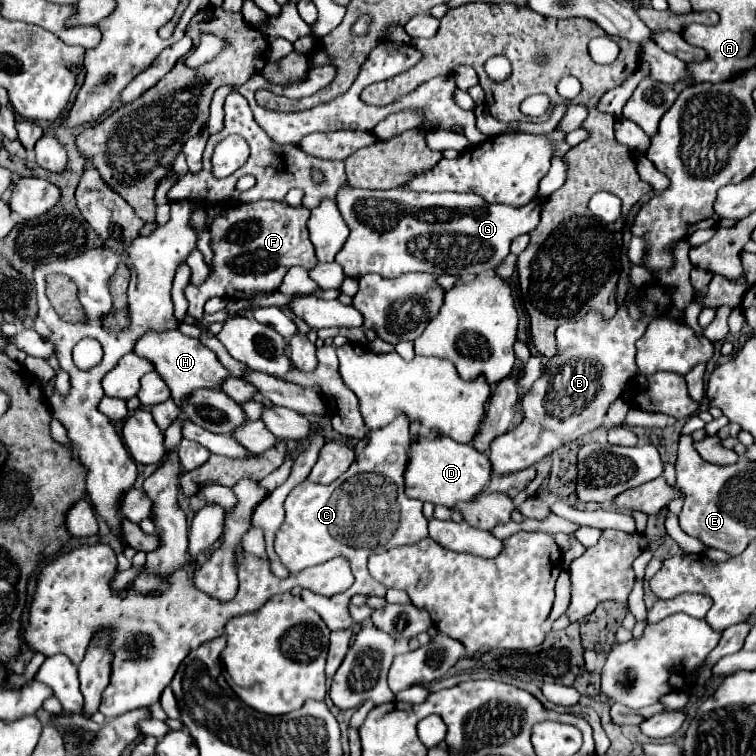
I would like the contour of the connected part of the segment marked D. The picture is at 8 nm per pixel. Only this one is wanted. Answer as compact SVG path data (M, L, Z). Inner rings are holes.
M437 430L419 434L417 442L411 442L407 454L409 460L405 468L405 492L409 498L417 498L421 502L453 508L455 502L477 496L491 478L491 464L485 454L477 452L471 444L461 444L441 436Z

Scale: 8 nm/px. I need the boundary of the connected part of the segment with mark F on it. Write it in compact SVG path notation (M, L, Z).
M257 200L253 204L231 206L219 216L215 216L209 224L211 234L211 250L213 264L207 280L201 286L187 284L187 312L193 312L193 317L201 320L204 306L213 296L227 298L251 298L253 294L265 290L279 290L283 276L289 268L301 266L307 272L317 266L313 244L307 234L309 210L305 206L291 208L285 202L275 200Z

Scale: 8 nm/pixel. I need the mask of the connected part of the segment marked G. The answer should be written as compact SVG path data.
M349 186L337 194L337 206L351 234L337 252L335 262L343 268L345 276L351 278L371 272L383 278L397 278L405 272L429 272L469 280L477 274L497 270L509 254L511 240L535 230L543 210L541 200L513 208L489 204L475 194L429 194L411 192L407 188L359 190Z

